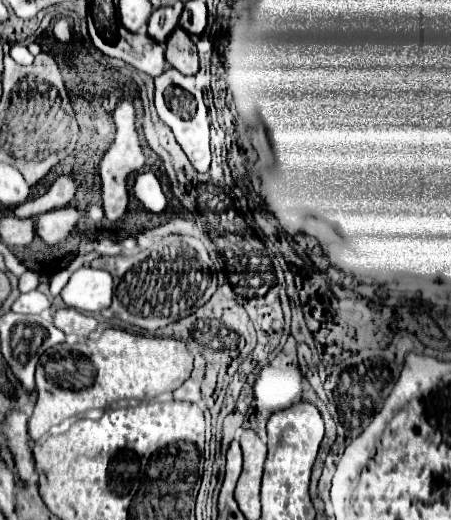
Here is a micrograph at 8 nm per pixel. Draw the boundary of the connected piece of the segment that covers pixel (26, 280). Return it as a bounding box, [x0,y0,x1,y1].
[19,270,39,293]

